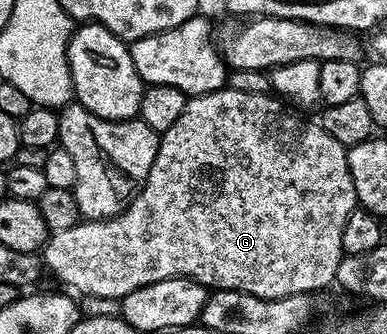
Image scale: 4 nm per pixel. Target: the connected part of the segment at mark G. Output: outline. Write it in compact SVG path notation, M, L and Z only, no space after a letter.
M224 88L217 92L188 97L185 112L177 116L177 124L173 124L173 128L169 128L161 135L157 160L153 160L153 168L149 172L147 183L136 194L130 206L115 218L108 218L102 222L81 220L65 232L51 234L41 251L44 267L50 273L52 270L65 285L72 286L67 288L72 291L79 290L80 295L113 296L120 300L137 288L145 288L145 284L157 284L157 280L166 278L192 278L194 282L200 282L202 286L208 288L240 290L258 298L288 298L294 294L311 294L316 292L315 290L325 289L327 285L330 287L335 280L337 264L341 264L344 256L341 228L345 228L349 212L357 208L355 185L347 163L348 147L333 140L329 132L321 129L318 121L306 122L294 113L298 114L270 93L254 94Z

